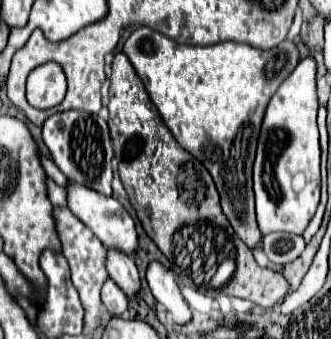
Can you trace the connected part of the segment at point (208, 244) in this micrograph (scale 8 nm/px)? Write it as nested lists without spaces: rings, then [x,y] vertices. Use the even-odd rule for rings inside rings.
[[[118,52],[112,62],[108,110],[110,120],[118,124],[118,130],[110,130],[110,134],[114,156],[120,158],[120,180],[128,192],[130,204],[138,214],[138,220],[142,222],[142,228],[172,262],[172,270],[178,274],[178,278],[184,278],[184,282],[192,284],[194,288],[208,288],[218,264],[226,258],[226,252],[230,252],[236,260],[236,272],[230,282],[218,290],[220,294],[246,298],[258,302],[262,308],[272,308],[278,300],[282,300],[288,294],[290,284],[280,272],[260,268],[252,256],[252,250],[236,238],[220,208],[220,198],[212,176],[174,140],[156,106],[148,98],[142,80],[122,52]]]

